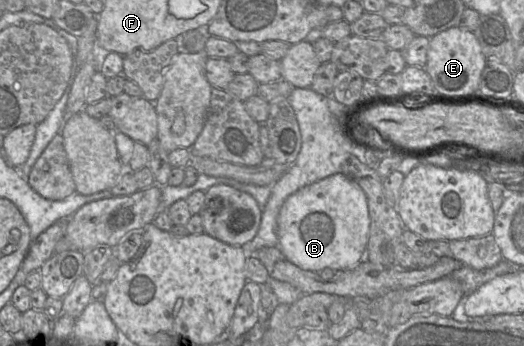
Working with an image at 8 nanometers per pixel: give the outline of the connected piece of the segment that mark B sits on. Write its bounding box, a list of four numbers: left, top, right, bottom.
[278,173,370,271]

